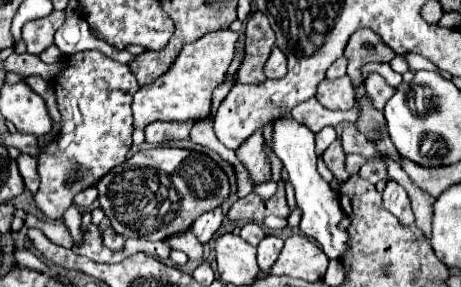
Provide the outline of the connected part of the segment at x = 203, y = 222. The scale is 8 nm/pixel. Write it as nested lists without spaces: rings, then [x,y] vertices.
[[[217,207],[217,209],[209,211],[209,213],[203,213],[203,215],[193,223],[191,233],[193,233],[199,241],[207,243],[207,241],[211,241],[213,235],[219,231],[223,219],[225,219],[225,213],[221,211],[221,207]]]

